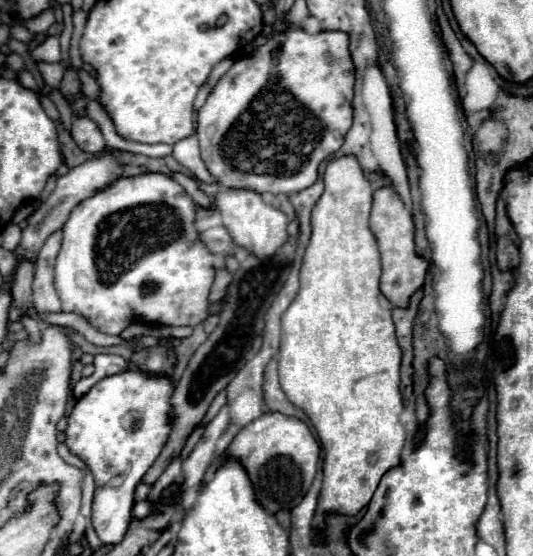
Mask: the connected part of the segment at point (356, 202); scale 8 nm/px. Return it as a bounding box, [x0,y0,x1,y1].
[278,156,408,526]

